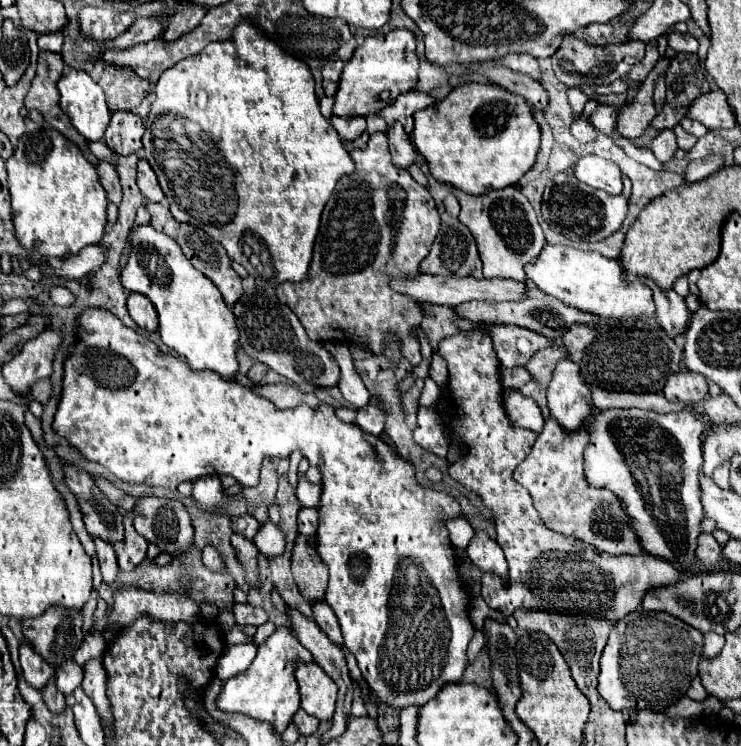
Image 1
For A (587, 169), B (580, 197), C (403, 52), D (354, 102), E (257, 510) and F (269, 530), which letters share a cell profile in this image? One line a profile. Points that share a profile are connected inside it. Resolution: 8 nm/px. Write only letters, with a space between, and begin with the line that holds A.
A
B
C D
E
F

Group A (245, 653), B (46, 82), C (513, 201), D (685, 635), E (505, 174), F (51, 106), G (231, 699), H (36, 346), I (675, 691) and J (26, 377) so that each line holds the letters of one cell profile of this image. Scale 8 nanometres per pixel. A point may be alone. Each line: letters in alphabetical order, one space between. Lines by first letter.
A
B F
C
D I
E
G
H J

